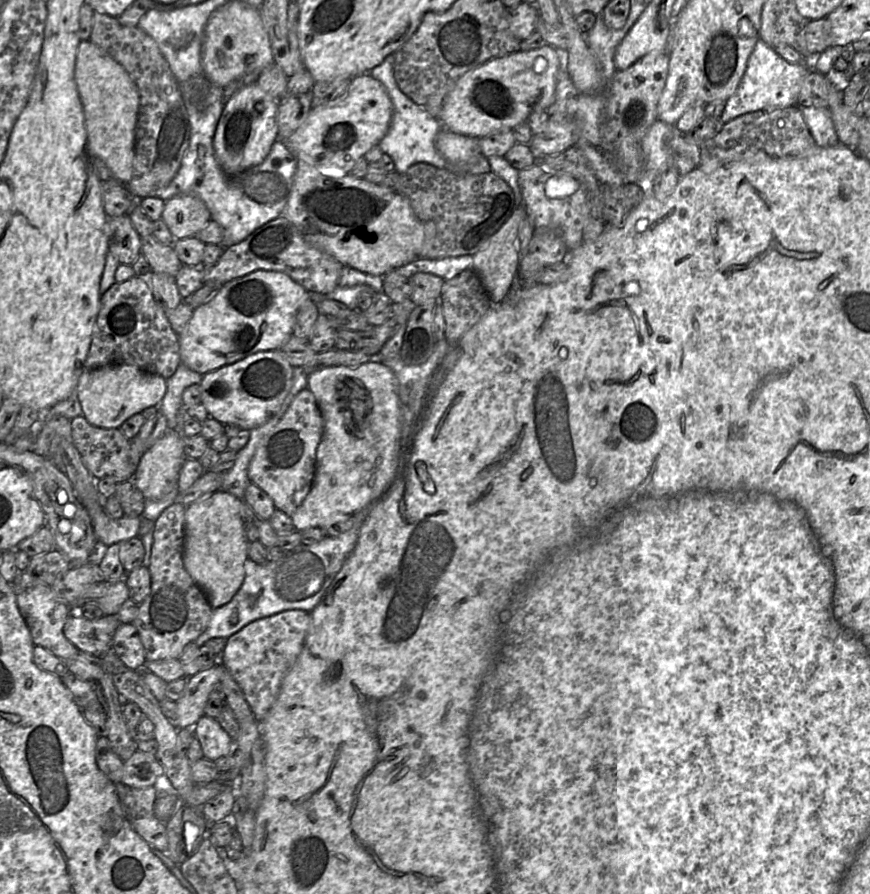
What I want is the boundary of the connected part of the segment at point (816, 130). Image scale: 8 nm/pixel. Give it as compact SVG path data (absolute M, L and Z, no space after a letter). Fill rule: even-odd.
M800 107L805 123L819 147L834 146L839 142L831 112L827 107Z

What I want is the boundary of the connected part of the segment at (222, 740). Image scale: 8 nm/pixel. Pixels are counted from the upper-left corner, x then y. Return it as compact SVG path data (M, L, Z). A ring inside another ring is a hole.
M202 716L194 725L193 733L201 744L204 758L215 762L232 754L234 742L215 718Z

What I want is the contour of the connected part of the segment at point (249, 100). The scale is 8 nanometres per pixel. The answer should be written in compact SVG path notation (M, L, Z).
M257 83L245 86L225 103L213 138L216 158L225 173L235 174L265 160L278 139L278 106L279 98L264 92Z

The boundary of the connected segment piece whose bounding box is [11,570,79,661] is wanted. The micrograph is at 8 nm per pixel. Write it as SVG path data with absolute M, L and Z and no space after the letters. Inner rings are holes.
M21 570L11 585L16 595L17 606L30 630L34 645L42 646L65 661L71 660L79 651L64 633L65 624L72 615L71 606L59 598L51 586L33 578L26 570Z

